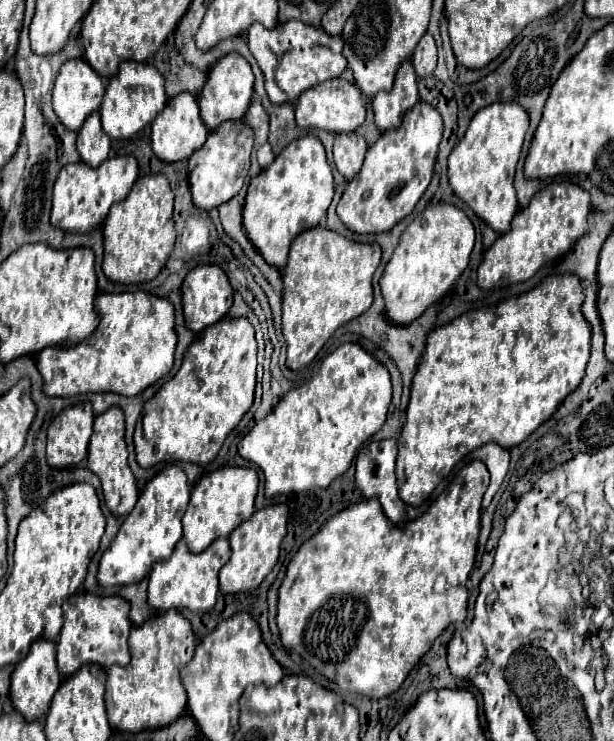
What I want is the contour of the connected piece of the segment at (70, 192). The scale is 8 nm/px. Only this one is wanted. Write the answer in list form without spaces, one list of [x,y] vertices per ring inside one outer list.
[[[112,157],[100,167],[88,167],[86,163],[70,163],[62,167],[54,183],[54,203],[52,203],[52,225],[70,233],[86,233],[102,225],[110,207],[130,193],[138,177],[138,163],[134,157]]]

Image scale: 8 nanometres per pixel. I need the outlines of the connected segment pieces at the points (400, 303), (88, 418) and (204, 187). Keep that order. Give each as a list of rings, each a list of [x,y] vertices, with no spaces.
[[[448,203],[428,205],[420,215],[416,215],[416,219],[400,235],[400,243],[394,249],[394,253],[384,269],[384,275],[380,279],[388,319],[396,325],[408,325],[414,319],[418,319],[432,303],[442,299],[448,293],[448,289],[454,285],[454,281],[462,275],[462,271],[468,267],[470,253],[474,247],[474,237],[476,235],[474,235],[474,227],[472,227],[470,219],[466,217],[466,213],[462,209],[458,209],[454,205],[448,205]]]
[[[88,401],[64,409],[58,417],[54,417],[48,429],[46,461],[50,461],[56,469],[78,465],[88,453],[92,425],[94,411]]]
[[[228,121],[226,129],[216,129],[208,135],[206,143],[188,159],[190,171],[190,191],[194,205],[200,209],[216,209],[222,203],[230,201],[242,187],[248,169],[250,169],[250,153],[254,145],[254,131],[244,125],[244,121]]]

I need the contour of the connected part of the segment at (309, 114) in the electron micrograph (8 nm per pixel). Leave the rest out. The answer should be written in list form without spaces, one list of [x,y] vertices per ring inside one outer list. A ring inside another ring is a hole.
[[[342,77],[324,81],[312,89],[306,89],[296,103],[296,125],[302,129],[314,127],[314,129],[326,129],[332,133],[350,133],[364,123],[364,117],[366,117],[366,103],[360,89]]]

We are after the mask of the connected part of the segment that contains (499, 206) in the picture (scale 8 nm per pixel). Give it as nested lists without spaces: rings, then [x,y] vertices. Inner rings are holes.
[[[494,103],[480,109],[474,115],[464,139],[448,155],[448,179],[454,195],[458,195],[480,219],[484,219],[498,233],[510,231],[510,221],[518,209],[512,181],[514,181],[514,171],[526,131],[528,131],[528,113],[518,103]]]

